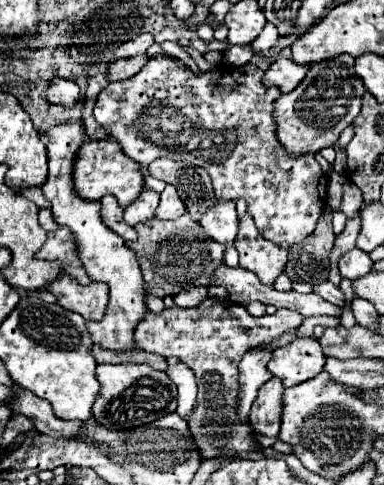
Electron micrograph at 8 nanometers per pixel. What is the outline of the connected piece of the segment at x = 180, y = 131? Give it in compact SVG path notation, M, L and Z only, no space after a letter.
M153 56L131 80L109 82L99 92L93 114L97 124L103 126L107 134L119 142L121 150L141 166L149 166L157 158L171 158L207 168L221 202L245 198L247 214L255 220L259 232L267 240L289 248L315 230L327 198L327 176L321 172L315 152L305 152L303 156L287 154L277 138L273 118L273 104L281 96L281 90L277 86L263 86L261 78L263 70L251 62L237 68L219 66L197 74L187 66L179 66L173 56Z

